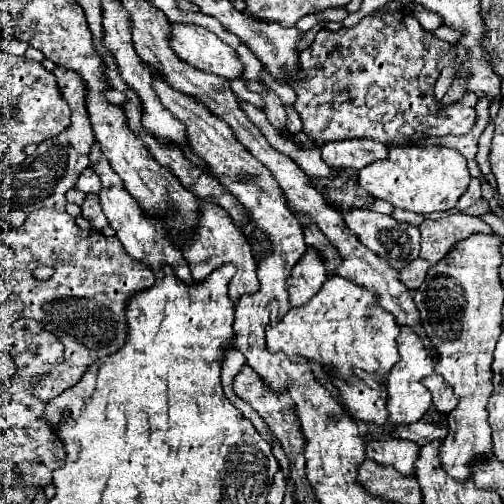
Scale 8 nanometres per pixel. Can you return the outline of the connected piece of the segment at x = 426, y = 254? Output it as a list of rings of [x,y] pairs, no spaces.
[[[450,214],[440,220],[426,218],[420,226],[420,258],[436,264],[440,262],[462,238],[468,238],[474,232],[494,234],[494,230],[476,216],[466,214]]]

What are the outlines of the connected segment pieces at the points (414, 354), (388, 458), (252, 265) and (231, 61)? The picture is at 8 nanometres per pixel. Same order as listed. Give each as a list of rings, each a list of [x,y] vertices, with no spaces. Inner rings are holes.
[[[400,326],[400,336],[398,336],[398,350],[400,350],[400,362],[390,370],[386,386],[388,386],[388,412],[390,420],[388,424],[412,424],[418,422],[432,406],[432,396],[430,392],[420,384],[424,376],[430,376],[434,372],[434,362],[430,352],[424,348],[422,340],[418,334],[408,328]]]
[[[370,424],[372,440],[366,444],[366,458],[382,466],[394,466],[398,472],[406,476],[414,474],[414,462],[418,460],[420,454],[418,444],[390,438],[390,434],[384,430],[386,430],[384,426]]]
[[[198,200],[198,204],[202,206],[202,216],[200,216],[200,226],[196,230],[194,236],[190,236],[184,246],[182,246],[182,254],[192,270],[192,278],[194,282],[202,282],[208,278],[210,272],[214,272],[214,268],[224,266],[226,262],[236,266],[236,274],[230,280],[230,300],[232,304],[236,304],[236,300],[242,294],[254,294],[254,290],[258,290],[258,278],[256,278],[256,262],[252,258],[252,248],[248,244],[248,240],[244,238],[244,234],[230,222],[230,216],[208,202]]]
[[[172,24],[170,46],[180,60],[202,72],[224,76],[228,80],[242,78],[244,64],[236,50],[198,24]]]

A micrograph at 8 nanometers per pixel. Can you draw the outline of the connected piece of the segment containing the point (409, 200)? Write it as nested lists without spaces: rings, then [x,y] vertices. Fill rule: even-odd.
[[[436,145],[388,146],[388,156],[382,162],[362,168],[358,176],[358,184],[374,198],[416,214],[452,210],[470,182],[466,158],[457,150]]]

